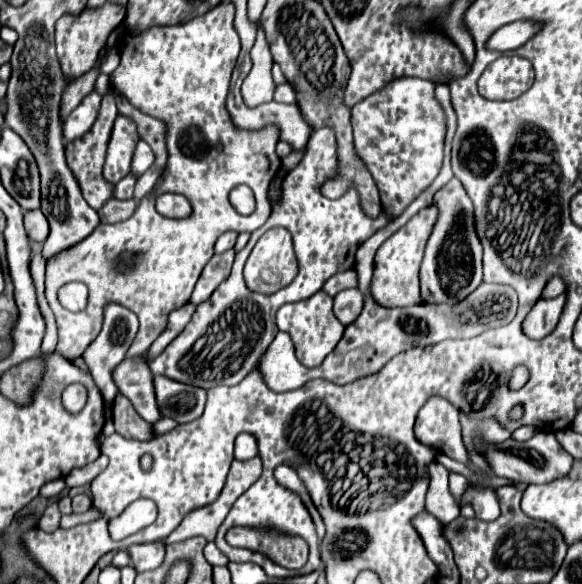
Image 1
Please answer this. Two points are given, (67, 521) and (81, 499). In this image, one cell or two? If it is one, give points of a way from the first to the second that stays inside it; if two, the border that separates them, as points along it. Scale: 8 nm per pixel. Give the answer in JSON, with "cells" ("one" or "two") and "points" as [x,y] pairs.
{"cells":"two","points":[[70,511],[74,512],[74,514],[83,514],[93,506]]}

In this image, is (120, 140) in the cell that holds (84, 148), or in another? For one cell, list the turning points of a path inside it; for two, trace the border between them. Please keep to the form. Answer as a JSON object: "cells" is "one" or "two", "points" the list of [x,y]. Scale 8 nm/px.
{"cells":"two","points":[[115,185],[104,178],[103,169],[110,136],[112,135],[112,128],[119,115]]}

